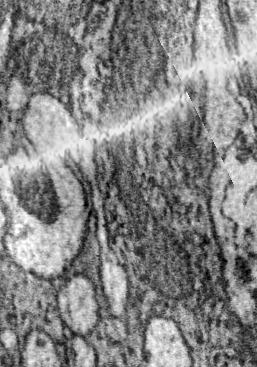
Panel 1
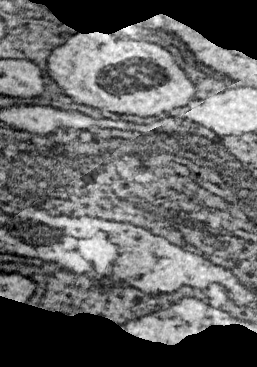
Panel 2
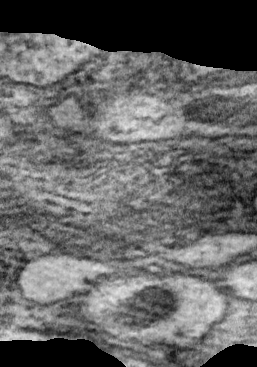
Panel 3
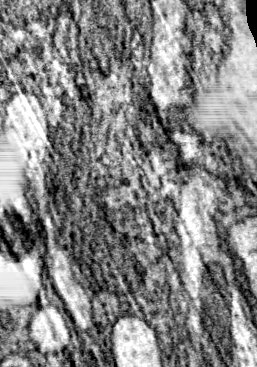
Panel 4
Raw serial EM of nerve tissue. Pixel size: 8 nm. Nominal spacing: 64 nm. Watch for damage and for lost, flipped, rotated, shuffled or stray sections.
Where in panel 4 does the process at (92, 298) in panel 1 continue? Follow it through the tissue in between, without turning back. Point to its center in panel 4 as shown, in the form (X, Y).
(50, 333)

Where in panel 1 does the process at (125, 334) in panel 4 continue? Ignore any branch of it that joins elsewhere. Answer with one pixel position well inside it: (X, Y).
(169, 365)

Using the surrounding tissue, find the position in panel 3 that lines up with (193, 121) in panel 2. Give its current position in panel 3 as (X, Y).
(89, 257)

